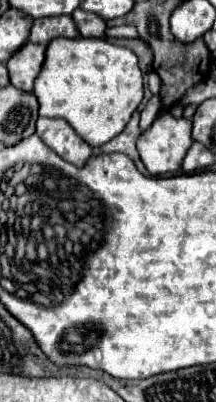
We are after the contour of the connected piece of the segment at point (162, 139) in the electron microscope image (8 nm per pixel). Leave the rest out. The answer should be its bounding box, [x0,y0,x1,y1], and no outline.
[136,110,190,176]

